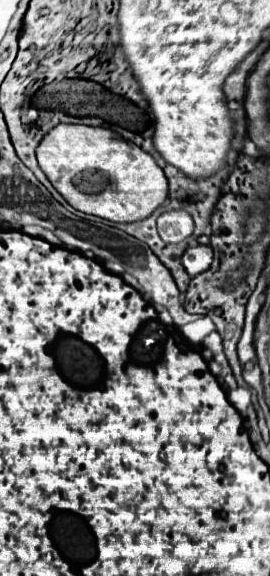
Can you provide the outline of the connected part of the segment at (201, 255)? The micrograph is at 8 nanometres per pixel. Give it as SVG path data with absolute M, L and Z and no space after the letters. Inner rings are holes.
M203 243L189 245L181 257L181 263L183 263L185 271L189 273L189 277L195 277L195 275L203 273L205 269L209 269L211 261L213 261L213 249Z

